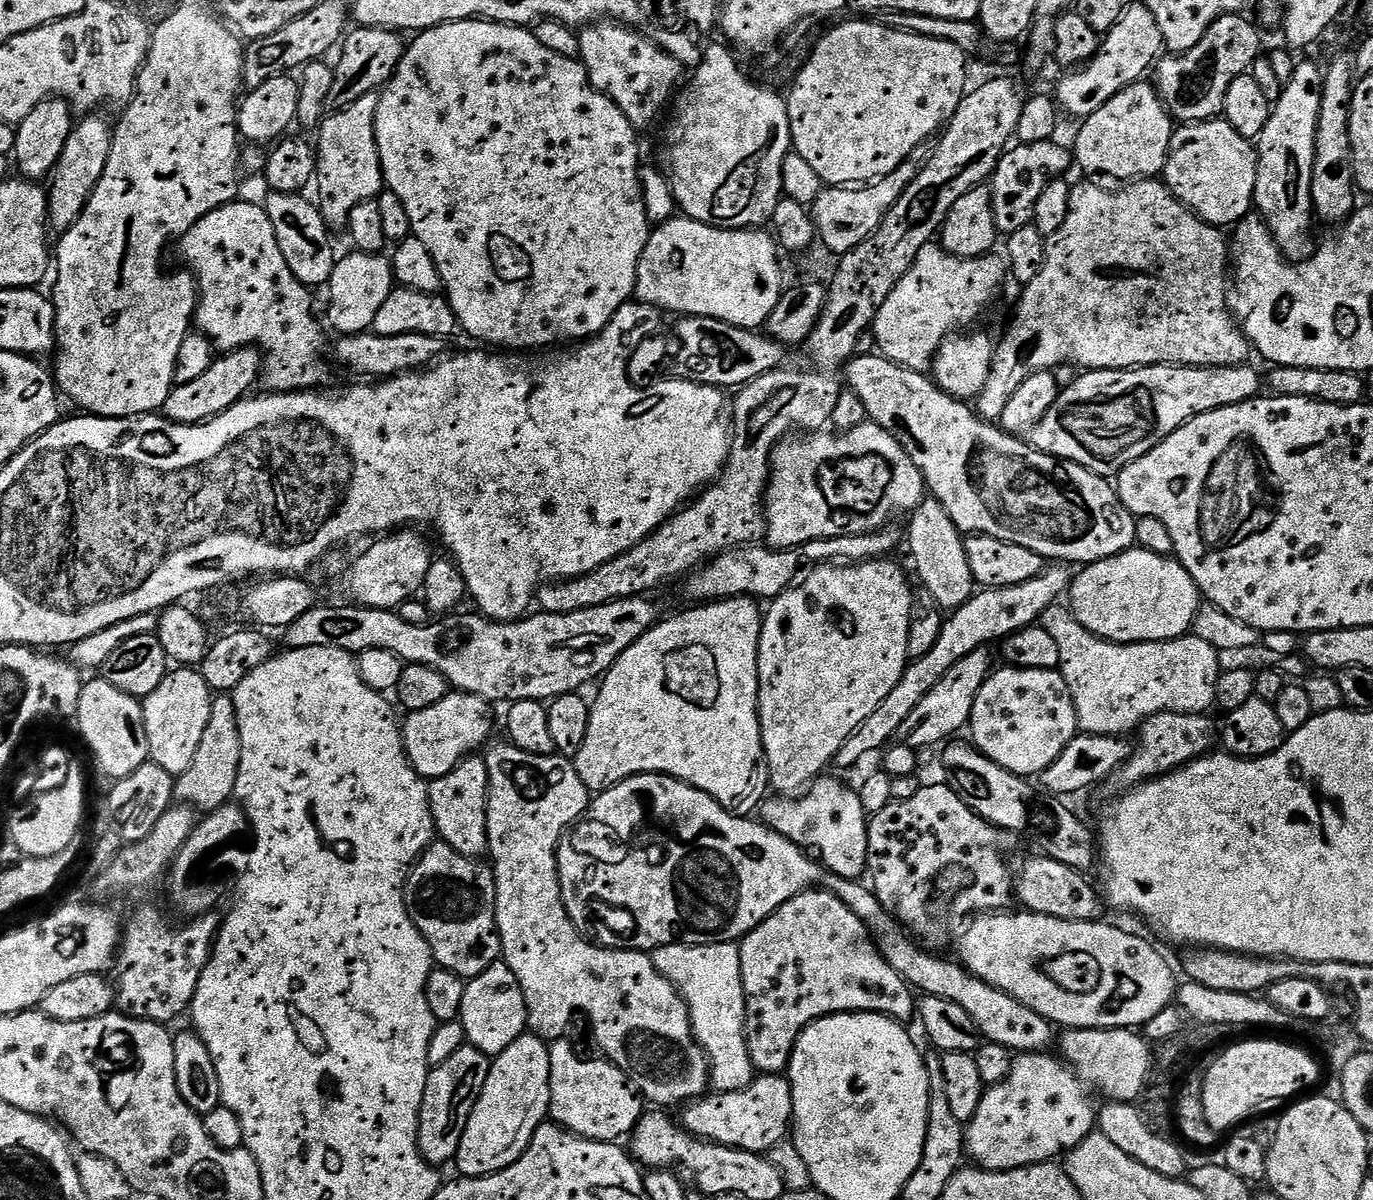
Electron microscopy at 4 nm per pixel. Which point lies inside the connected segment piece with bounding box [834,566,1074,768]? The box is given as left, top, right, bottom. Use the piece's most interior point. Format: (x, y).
(991, 614)

